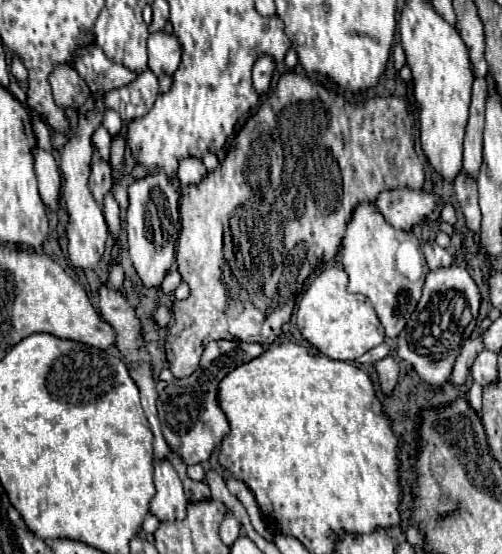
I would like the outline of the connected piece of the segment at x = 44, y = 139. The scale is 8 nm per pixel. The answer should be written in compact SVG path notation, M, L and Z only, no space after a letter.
M42 119L33 121L32 125L37 141L37 147L46 151L52 151L49 126Z

